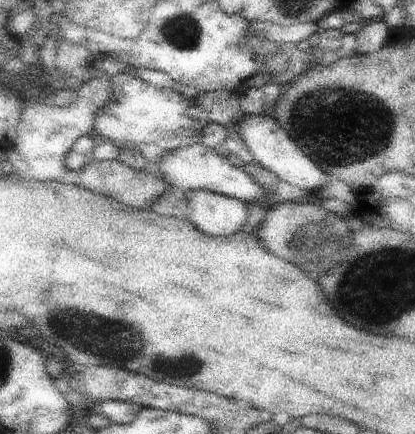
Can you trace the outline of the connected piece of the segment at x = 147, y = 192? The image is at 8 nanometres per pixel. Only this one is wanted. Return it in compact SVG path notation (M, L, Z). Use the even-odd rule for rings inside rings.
M92 159L88 165L84 165L84 169L81 169L78 185L86 187L94 193L111 197L122 205L138 209L150 208L158 201L158 197L161 197L162 193L172 189L164 181L164 177L158 169L158 163L154 162L146 167L137 168L124 165L119 159L105 162Z

